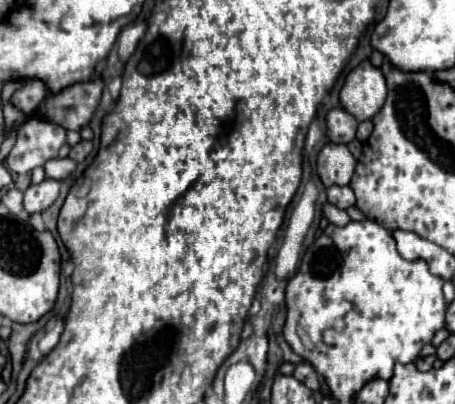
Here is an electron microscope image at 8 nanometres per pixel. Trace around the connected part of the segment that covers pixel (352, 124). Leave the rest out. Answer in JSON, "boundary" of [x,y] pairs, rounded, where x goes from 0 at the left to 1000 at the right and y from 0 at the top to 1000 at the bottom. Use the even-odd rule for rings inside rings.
{"boundary":[[[736,265],[719,280],[719,334],[727,354],[771,354],[780,344],[785,295],[758,270]]]}

